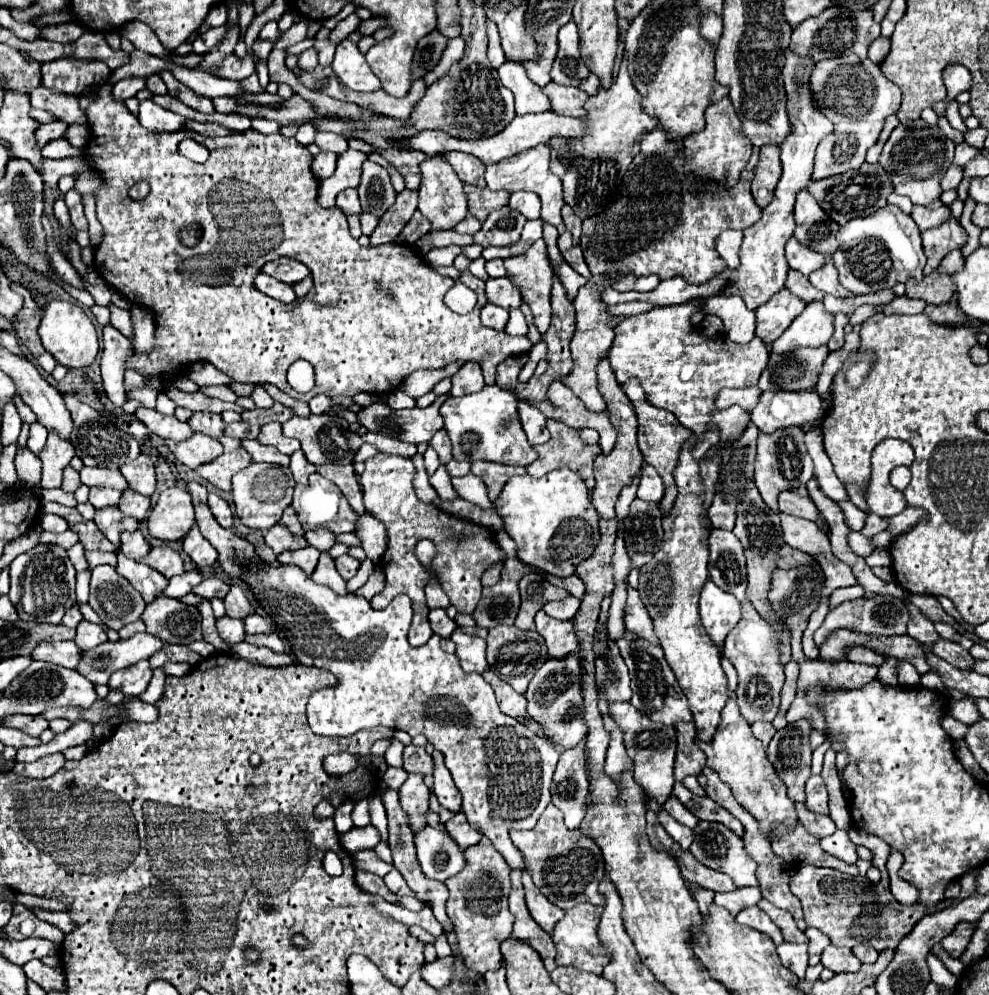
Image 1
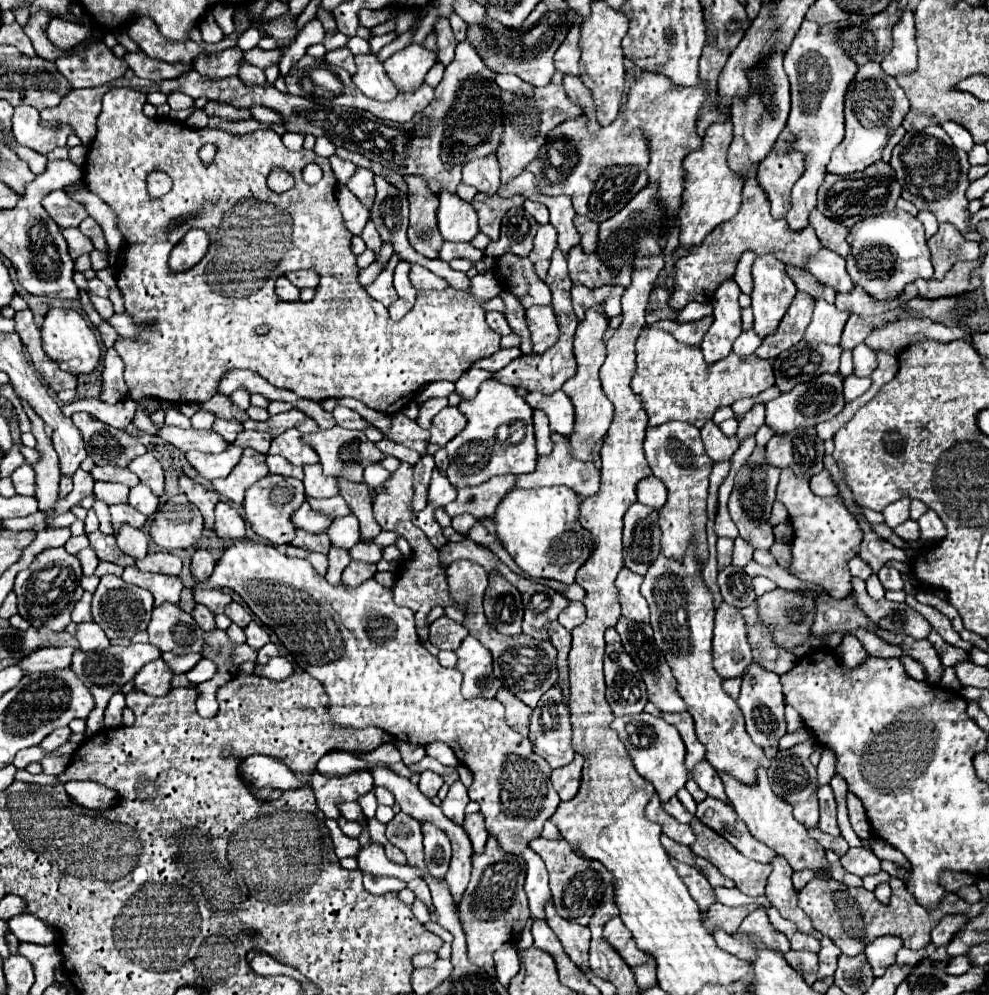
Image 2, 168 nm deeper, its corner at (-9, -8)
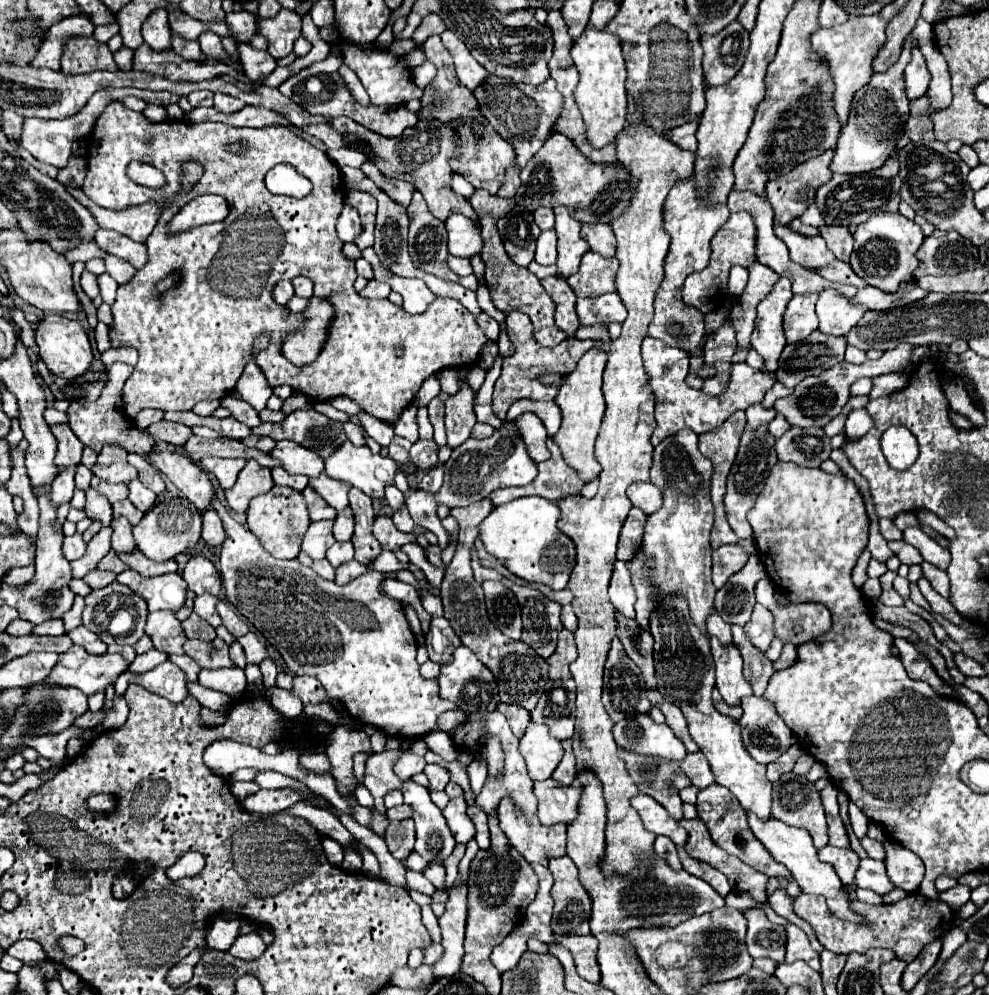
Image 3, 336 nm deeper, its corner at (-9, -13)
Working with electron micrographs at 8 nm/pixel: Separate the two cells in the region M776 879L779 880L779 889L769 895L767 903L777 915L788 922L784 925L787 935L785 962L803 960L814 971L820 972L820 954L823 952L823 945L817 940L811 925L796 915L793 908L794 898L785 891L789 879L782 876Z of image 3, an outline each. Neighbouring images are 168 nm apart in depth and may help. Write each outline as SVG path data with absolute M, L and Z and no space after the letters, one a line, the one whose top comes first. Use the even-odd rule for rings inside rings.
M782 876L776 877L776 879L779 880L779 889L776 889L776 891L773 891L773 893L769 895L767 903L769 903L777 915L786 919L788 924L794 924L801 928L802 931L806 933L814 951L817 952L817 954L821 954L824 949L823 945L817 940L811 925L796 915L793 908L794 898L791 898L790 895L787 894L787 891L785 891L789 879Z
M785 924L784 928L787 935L785 962L803 960L814 971L820 972L820 954L811 947L806 933L794 924Z

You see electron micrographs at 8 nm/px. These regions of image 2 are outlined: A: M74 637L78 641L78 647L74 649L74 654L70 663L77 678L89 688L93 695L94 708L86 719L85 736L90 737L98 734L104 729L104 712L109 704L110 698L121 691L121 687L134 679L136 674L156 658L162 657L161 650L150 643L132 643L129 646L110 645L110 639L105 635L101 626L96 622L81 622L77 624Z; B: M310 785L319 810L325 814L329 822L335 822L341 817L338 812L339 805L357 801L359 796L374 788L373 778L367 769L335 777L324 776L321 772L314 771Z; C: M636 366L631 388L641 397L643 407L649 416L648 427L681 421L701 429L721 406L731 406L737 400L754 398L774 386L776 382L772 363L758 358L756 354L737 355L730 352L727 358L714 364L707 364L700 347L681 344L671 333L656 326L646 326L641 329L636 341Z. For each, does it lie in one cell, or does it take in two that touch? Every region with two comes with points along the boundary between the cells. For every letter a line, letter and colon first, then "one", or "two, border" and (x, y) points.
A: two, border (110, 645), (104, 649), (94, 650), (84, 650), (77, 647)
B: one
C: one

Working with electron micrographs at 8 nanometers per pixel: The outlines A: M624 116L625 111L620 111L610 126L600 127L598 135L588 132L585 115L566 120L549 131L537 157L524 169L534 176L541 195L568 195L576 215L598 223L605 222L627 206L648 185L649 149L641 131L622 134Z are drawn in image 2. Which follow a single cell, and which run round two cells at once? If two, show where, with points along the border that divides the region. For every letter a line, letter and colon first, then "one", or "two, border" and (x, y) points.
A: one

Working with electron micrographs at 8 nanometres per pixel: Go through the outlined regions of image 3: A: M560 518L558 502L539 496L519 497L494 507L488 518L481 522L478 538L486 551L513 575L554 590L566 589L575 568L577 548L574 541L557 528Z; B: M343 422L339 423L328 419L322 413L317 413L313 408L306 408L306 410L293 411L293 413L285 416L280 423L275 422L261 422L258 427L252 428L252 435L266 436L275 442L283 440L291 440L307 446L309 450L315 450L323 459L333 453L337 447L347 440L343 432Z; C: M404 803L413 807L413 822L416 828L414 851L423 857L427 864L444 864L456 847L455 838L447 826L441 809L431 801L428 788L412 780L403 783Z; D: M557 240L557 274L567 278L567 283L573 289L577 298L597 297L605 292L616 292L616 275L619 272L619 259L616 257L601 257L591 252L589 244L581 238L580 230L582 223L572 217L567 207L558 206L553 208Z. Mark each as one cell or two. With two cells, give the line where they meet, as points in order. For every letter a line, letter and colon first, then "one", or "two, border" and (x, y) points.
A: one
B: one
C: one
D: two, border (589, 250), (580, 258), (575, 272), (565, 277)

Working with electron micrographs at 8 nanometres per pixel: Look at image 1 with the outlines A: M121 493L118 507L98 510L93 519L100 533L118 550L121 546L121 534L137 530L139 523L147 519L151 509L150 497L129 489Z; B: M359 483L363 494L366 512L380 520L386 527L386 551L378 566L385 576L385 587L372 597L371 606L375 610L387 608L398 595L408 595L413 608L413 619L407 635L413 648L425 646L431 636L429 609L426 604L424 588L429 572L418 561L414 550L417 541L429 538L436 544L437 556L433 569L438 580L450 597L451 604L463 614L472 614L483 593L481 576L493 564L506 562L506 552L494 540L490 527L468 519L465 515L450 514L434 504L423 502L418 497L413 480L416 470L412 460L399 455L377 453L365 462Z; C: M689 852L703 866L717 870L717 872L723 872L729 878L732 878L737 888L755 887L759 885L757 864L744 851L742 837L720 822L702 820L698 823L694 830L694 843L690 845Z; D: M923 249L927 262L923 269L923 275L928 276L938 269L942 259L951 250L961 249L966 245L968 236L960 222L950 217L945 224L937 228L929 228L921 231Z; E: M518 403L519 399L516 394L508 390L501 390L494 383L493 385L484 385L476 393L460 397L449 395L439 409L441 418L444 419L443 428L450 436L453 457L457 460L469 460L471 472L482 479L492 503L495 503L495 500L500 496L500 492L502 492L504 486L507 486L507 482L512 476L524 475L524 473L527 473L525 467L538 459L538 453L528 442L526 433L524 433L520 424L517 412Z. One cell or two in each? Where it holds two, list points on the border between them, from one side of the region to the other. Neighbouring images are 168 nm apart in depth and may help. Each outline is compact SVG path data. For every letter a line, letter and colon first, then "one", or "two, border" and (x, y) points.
A: two, border (117, 507), (122, 514), (133, 517), (139, 522)
B: one
C: one
D: one
E: two, border (470, 462), (476, 459), (488, 459), (524, 467)

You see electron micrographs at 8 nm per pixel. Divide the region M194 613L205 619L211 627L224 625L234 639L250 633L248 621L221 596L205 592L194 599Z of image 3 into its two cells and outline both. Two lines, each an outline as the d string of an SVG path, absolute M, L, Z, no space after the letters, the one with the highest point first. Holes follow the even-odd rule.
M205 592L194 599L194 613L205 619L211 627L219 627L222 625L222 619L217 614L217 605L222 599L221 596L211 595Z
M221 599L218 603L217 614L222 619L222 625L233 635L234 639L250 633L248 621L228 602L226 599Z

